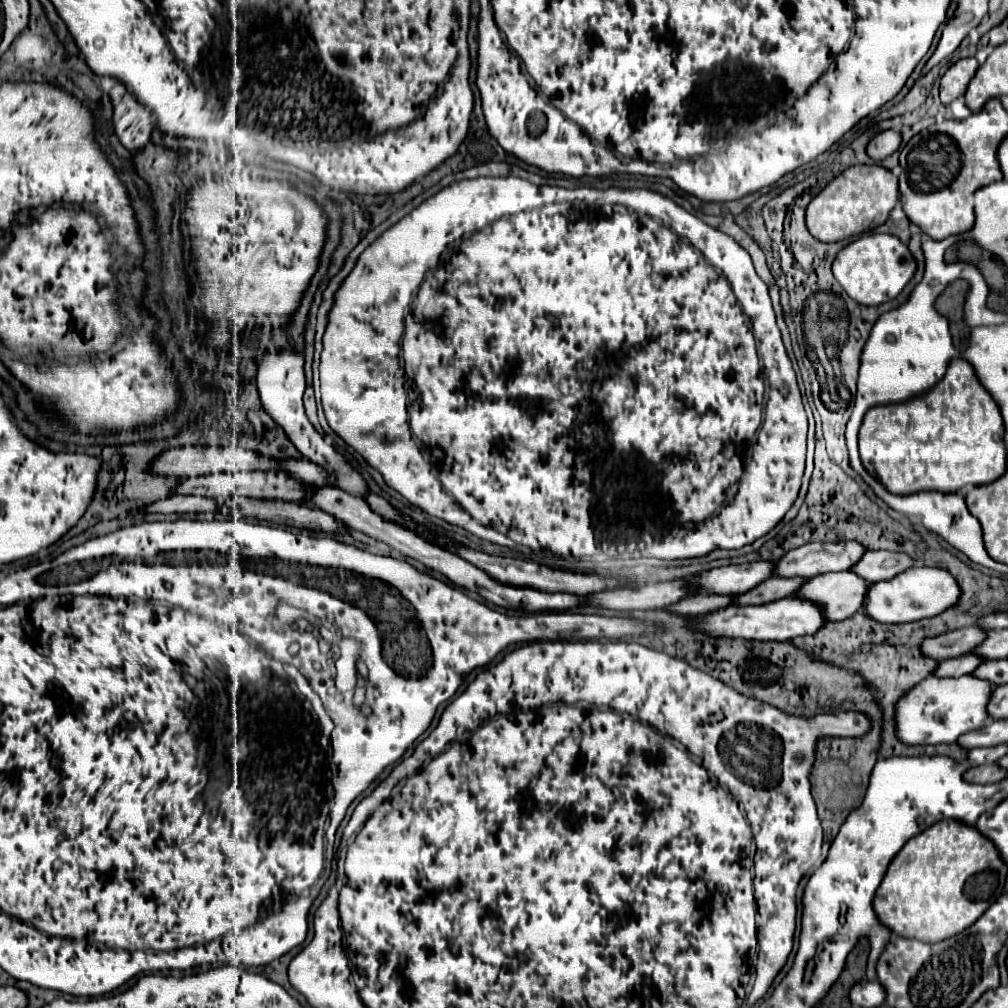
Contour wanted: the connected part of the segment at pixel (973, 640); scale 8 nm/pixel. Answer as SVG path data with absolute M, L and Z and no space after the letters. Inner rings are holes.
M963 627L957 631L949 631L931 639L925 639L921 643L921 655L935 659L935 661L943 661L949 657L959 657L965 653L971 653L975 649L975 645L979 643L979 639L983 639L985 631L979 627Z

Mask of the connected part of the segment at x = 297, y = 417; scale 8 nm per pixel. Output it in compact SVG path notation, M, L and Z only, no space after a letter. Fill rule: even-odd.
M263 351L257 357L257 389L263 409L275 417L275 423L283 427L287 437L293 441L293 445L299 449L303 457L311 457L311 461L319 461L319 465L327 465L331 473L335 473L335 487L347 489L347 493L355 493L357 497L365 497L367 485L363 477L349 467L349 463L323 441L323 437L317 433L317 429L309 423L305 409L303 409L303 391L305 391L305 373L303 373L303 353L299 351Z

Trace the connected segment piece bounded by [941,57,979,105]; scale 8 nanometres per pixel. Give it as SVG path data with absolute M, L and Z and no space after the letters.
M975 57L959 59L953 67L949 67L949 71L941 77L941 101L945 105L965 93L977 67L979 67L979 63Z

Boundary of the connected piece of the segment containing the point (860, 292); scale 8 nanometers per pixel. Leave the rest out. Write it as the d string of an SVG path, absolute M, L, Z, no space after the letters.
M863 235L849 245L845 245L835 261L833 275L843 287L843 291L859 305L881 305L895 299L915 273L915 259L911 257L907 245L903 245L895 235Z

